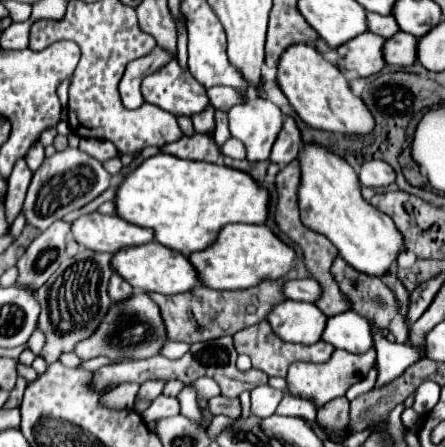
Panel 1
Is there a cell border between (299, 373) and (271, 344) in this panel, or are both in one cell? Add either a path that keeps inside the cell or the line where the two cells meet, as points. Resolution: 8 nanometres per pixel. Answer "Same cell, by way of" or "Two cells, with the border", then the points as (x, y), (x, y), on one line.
Two cells, with the border (285, 378), (290, 364), (297, 361), (326, 363), (332, 357), (335, 349)

